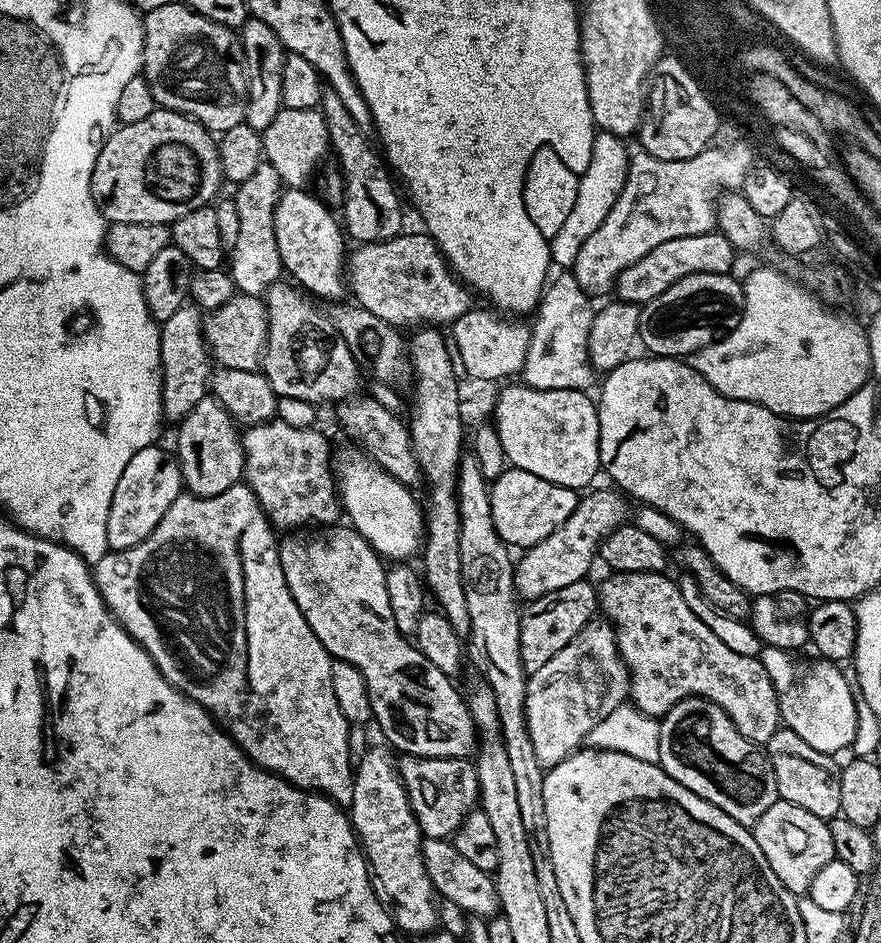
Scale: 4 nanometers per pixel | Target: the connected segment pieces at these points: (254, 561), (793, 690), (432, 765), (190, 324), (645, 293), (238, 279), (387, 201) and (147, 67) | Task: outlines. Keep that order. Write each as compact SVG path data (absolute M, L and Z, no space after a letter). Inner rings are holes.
M247 483L230 486L230 490L222 490L222 494L217 496L181 494L176 497L166 514L162 515L162 520L144 541L124 552L107 552L92 568L92 581L108 611L144 647L146 654L150 654L154 666L158 666L166 682L173 684L184 696L201 704L254 764L281 776L283 780L289 780L296 788L319 792L321 796L326 796L341 806L351 805L354 798L354 763L350 760L350 750L347 749L349 723L342 710L338 710L338 698L334 698L334 682L330 682L333 657L329 656L322 642L318 642L306 618L302 618L302 610L298 610L298 602L294 602L286 586L277 533L268 521L268 514L258 502L254 490L250 490Z
M765 647L758 658L766 674L770 674L770 682L774 682L783 727L794 730L794 734L814 746L814 750L829 754L840 754L843 748L855 742L857 697L850 680L848 685L847 678L836 669L839 667L833 661L799 660L799 655L769 647Z
M401 755L398 760L400 780L408 795L414 818L424 840L446 840L458 831L480 799L476 765L465 758L426 758Z
M186 302L170 318L160 324L160 353L162 354L162 386L164 387L164 416L179 422L206 394L206 382L211 381L214 361L204 342L204 316L195 303Z
M719 230L706 234L694 234L686 238L670 238L670 242L662 242L662 246L654 246L654 250L650 250L650 254L638 258L638 262L634 262L634 266L626 266L626 270L622 270L622 274L618 274L614 296L615 299L624 300L628 304L643 306L654 298L658 298L658 294L670 290L670 286L674 286L674 282L695 272L731 273L733 271L732 263L736 259L738 259L736 249Z
M262 162L246 182L235 189L234 199L238 210L238 242L230 250L230 275L233 285L245 296L260 296L268 287L281 279L282 265L278 244L274 238L274 210L280 199L282 183L278 171Z
M325 87L323 94L320 95L319 112L325 118L331 151L333 153L336 151L336 156L340 159L338 172L344 181L342 224L347 235L351 239L353 236L353 241L361 244L389 240L401 235L405 227L403 226L404 212L400 209L401 193L381 153L377 149L376 152L372 149L372 144L368 141L369 133L360 128L358 122L354 122L346 106L342 106L342 98L338 98L338 94L334 94L332 88ZM392 180L394 185L392 185Z
M170 2L143 13L144 63L142 75L157 105L191 116L213 134L244 123L248 105L248 70L240 37L233 29L210 22L187 3Z

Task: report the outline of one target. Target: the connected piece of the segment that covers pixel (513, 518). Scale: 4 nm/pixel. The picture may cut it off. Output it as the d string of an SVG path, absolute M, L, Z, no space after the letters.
M511 466L505 469L505 472L490 484L494 528L498 530L505 544L513 549L527 550L542 542L542 538L554 534L554 530L558 530L558 526L562 526L562 522L566 522L566 518L574 514L578 492L574 488L563 488L554 482L546 482L546 478L530 474L530 470Z

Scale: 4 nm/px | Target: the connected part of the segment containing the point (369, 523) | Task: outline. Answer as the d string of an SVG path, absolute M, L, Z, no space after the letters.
M347 446L335 453L334 475L338 481L338 495L347 523L356 529L366 542L388 562L404 562L421 551L426 535L425 509L415 500L413 489L398 482L386 470L373 462L365 452Z

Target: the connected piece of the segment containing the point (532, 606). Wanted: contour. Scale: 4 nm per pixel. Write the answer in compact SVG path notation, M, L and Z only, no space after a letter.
M587 579L570 582L570 586L562 586L562 590L554 590L550 594L540 596L531 601L523 609L520 618L520 650L524 671L531 674L542 670L562 646L566 646L586 627L598 612L598 592L588 585Z

